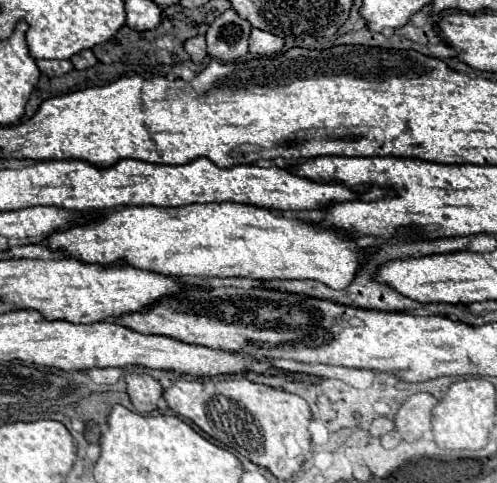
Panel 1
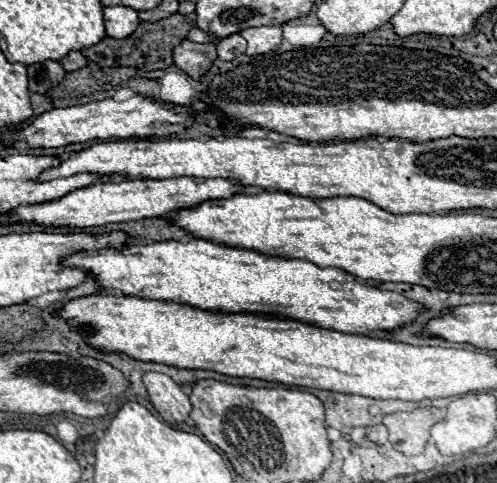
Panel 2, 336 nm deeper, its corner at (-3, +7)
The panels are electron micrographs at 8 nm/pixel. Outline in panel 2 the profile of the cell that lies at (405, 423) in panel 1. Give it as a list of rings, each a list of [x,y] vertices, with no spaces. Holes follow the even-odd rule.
[[[433,406],[415,408],[411,412],[395,412],[383,418],[383,424],[389,430],[389,442],[395,450],[403,454],[423,452],[431,426],[441,420],[443,412]]]

